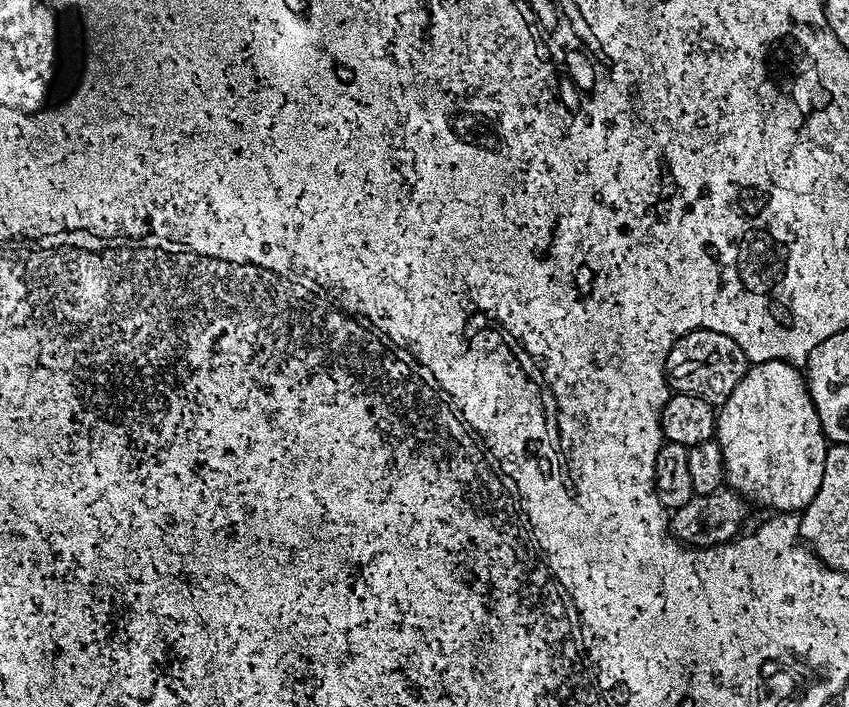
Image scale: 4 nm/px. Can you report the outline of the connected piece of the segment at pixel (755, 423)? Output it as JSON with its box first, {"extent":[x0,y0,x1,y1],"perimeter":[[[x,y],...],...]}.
{"extent":[714,360,830,514],"perimeter":[[[771,360],[761,364],[752,364],[747,374],[742,378],[742,382],[738,382],[738,386],[734,386],[734,390],[724,399],[723,404],[719,405],[714,439],[718,441],[722,450],[724,479],[727,487],[731,488],[739,496],[743,496],[745,500],[753,505],[761,504],[764,508],[772,508],[768,510],[776,514],[796,514],[808,507],[808,503],[814,498],[814,494],[818,494],[818,486],[822,486],[822,474],[826,470],[826,454],[828,453],[830,442],[824,437],[824,431],[816,413],[812,395],[808,392],[808,382],[805,373],[797,365],[787,364],[784,360]]]}

